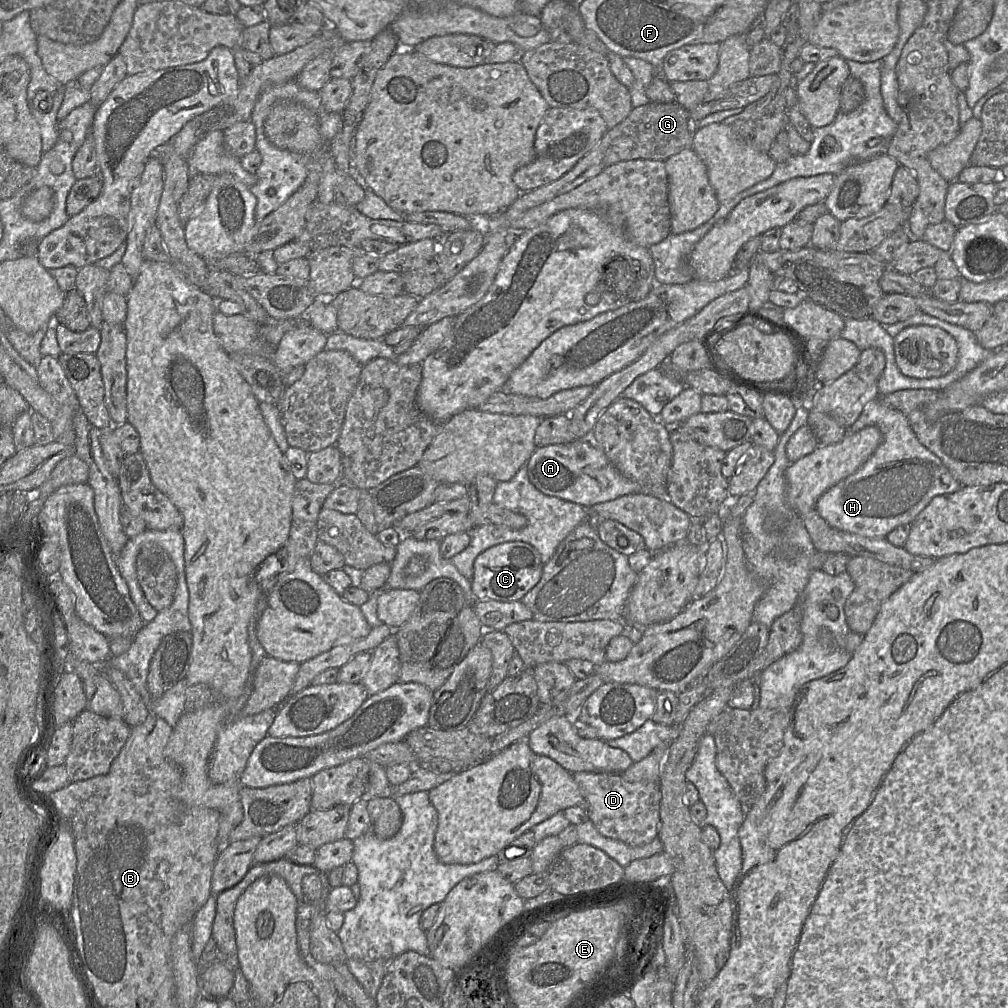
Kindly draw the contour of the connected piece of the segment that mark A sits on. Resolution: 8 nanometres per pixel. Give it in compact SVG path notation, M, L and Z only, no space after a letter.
M591 432L571 443L536 448L525 463L530 482L542 493L585 508L628 494L650 494L650 489L625 477L608 460Z

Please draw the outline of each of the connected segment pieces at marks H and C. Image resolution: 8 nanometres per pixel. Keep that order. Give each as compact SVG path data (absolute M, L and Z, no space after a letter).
M879 398L871 400L866 404L858 419L848 428L848 433L858 432L861 429L868 426L875 426L879 428L882 434L881 443L879 444L875 452L856 472L854 472L853 474L849 475L848 477L844 478L843 480L839 481L837 484L833 485L828 490L826 490L816 502L815 507L817 512L831 527L866 537L886 537L887 534L896 527L900 525L911 524L911 522L914 521L918 514L931 502L931 500L935 496L945 493L952 493L958 491L960 488L963 487L963 485L957 479L954 478L954 476L951 474L948 468L945 465L943 465L941 460L919 442L916 434L914 433L913 429L911 428L908 422L908 419L902 412L884 405Z
M513 541L498 544L475 559L471 589L477 601L517 601L538 584L543 567L540 553L529 543Z

